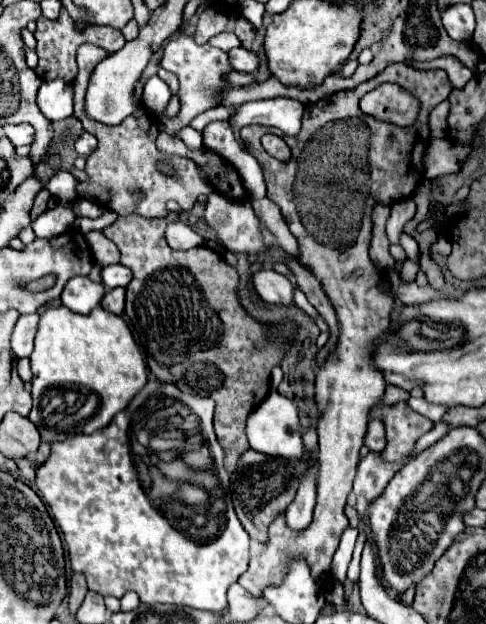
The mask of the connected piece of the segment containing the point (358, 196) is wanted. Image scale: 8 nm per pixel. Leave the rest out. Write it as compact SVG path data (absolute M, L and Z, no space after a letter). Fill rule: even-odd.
M392 64L370 82L360 84L354 90L336 92L312 104L312 108L308 106L308 118L304 118L304 136L285 136L278 128L259 125L245 126L240 132L246 150L258 160L262 168L268 198L280 206L290 232L300 244L298 262L320 280L340 322L338 342L316 372L316 400L322 416L318 424L318 502L314 520L304 532L292 532L286 528L284 514L272 522L268 544L260 554L250 558L250 568L238 580L238 584L246 588L254 598L258 598L268 584L280 584L288 562L296 556L306 558L312 576L321 589L327 590L330 583L330 562L338 548L340 536L348 526L344 506L360 462L360 448L364 446L370 408L380 402L386 390L382 374L372 364L372 342L388 330L390 314L394 312L394 298L388 296L388 292L380 286L384 276L368 256L372 236L370 214L374 204L392 204L400 198L412 196L414 188L424 176L422 160L430 140L428 114L436 104L444 102L450 92L452 84L444 70L420 72L404 64ZM384 82L398 84L420 100L422 118L418 118L414 126L400 128L394 124L378 122L360 112L360 98ZM268 132L284 138L292 148L290 162L280 162L266 154L260 138Z

